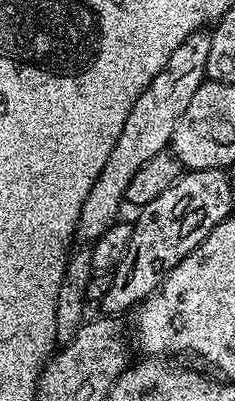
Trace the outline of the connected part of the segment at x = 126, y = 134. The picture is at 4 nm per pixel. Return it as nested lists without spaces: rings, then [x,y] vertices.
[[[207,29],[197,30],[185,37],[185,41],[173,49],[173,57],[169,57],[161,73],[157,73],[141,97],[137,97],[125,121],[125,129],[121,129],[121,137],[117,137],[117,145],[113,145],[113,153],[109,153],[109,161],[105,161],[105,169],[101,169],[95,178],[93,189],[89,189],[89,197],[85,197],[85,205],[81,205],[81,217],[75,230],[75,239],[83,242],[80,244],[94,244],[117,222],[120,218],[119,210],[125,207],[129,181],[137,177],[137,173],[150,159],[168,150],[173,129],[177,129],[185,109],[189,109],[193,93],[197,93],[197,89],[207,79],[210,44],[211,31]]]

